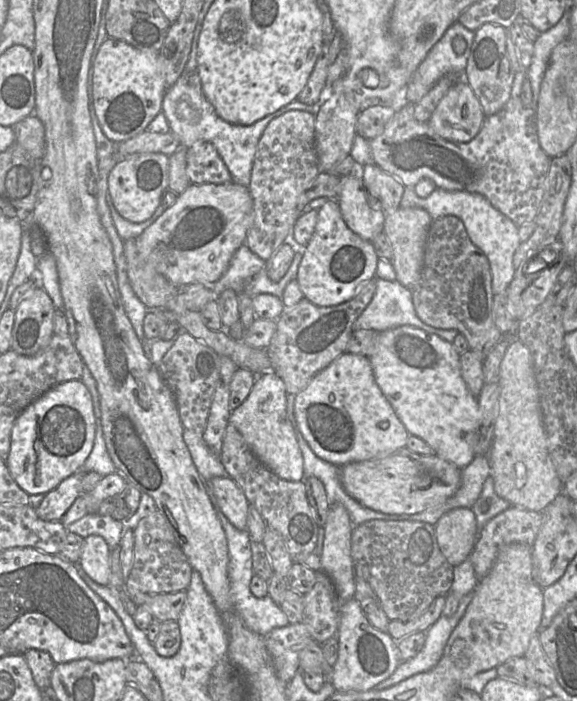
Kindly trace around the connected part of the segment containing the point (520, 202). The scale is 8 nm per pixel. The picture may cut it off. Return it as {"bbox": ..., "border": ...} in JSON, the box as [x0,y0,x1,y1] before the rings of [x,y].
{"bbox":[370,97,551,226],"border":[[[511,97],[502,109],[485,117],[478,134],[466,143],[453,143],[441,138],[427,122],[417,121],[413,112],[414,106],[409,102],[397,103],[397,110],[384,131],[370,140],[372,163],[397,178],[405,187],[414,187],[421,179],[428,178],[437,188],[481,194],[517,226],[535,221],[551,165],[551,157],[539,143],[535,109],[524,106],[520,97]]]}

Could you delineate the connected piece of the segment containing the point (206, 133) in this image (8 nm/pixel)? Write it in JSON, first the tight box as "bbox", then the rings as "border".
{"bbox":[162,70,316,187],"border":[[[185,70],[175,84],[167,89],[162,102],[162,112],[167,119],[170,131],[179,139],[181,146],[189,148],[197,141],[212,143],[229,170],[232,181],[246,187],[250,184],[251,171],[259,139],[269,122],[291,110],[315,114],[316,107],[294,100],[252,125],[230,124],[216,114],[214,107],[206,99],[197,71],[185,73]]]}

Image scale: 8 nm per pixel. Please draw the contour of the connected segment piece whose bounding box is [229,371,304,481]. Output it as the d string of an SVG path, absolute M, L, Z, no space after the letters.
M273 371L257 376L246 400L232 411L229 423L243 436L254 456L278 477L288 481L304 479L303 456L287 417L287 391L283 380Z

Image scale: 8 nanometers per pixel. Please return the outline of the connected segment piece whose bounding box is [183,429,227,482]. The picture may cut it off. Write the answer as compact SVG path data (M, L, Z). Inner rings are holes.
M184 429L183 439L189 449L199 475L205 482L209 482L214 477L227 476L219 454L215 453L207 446L203 435Z

